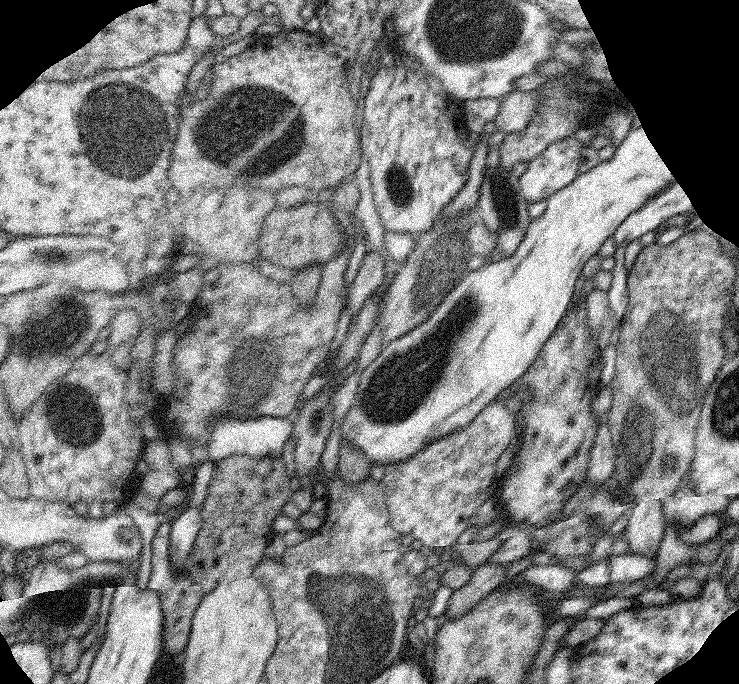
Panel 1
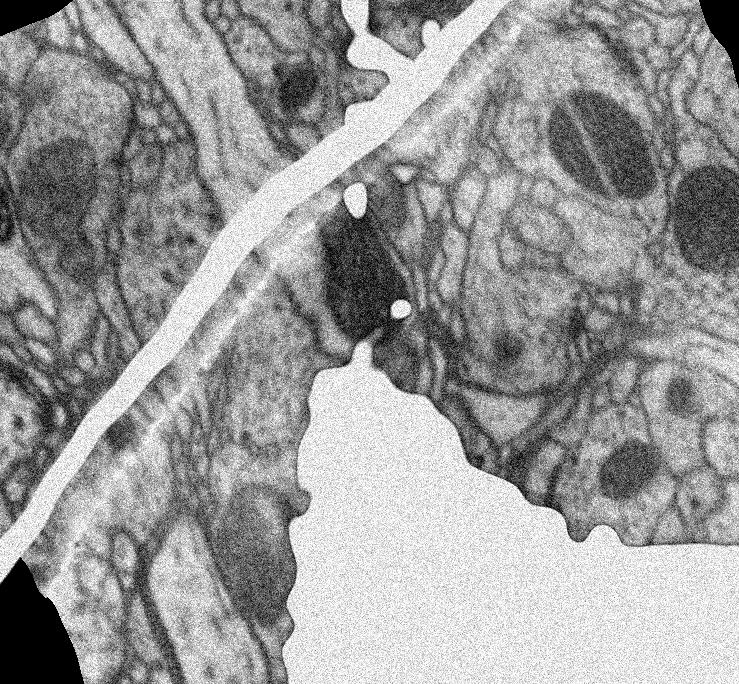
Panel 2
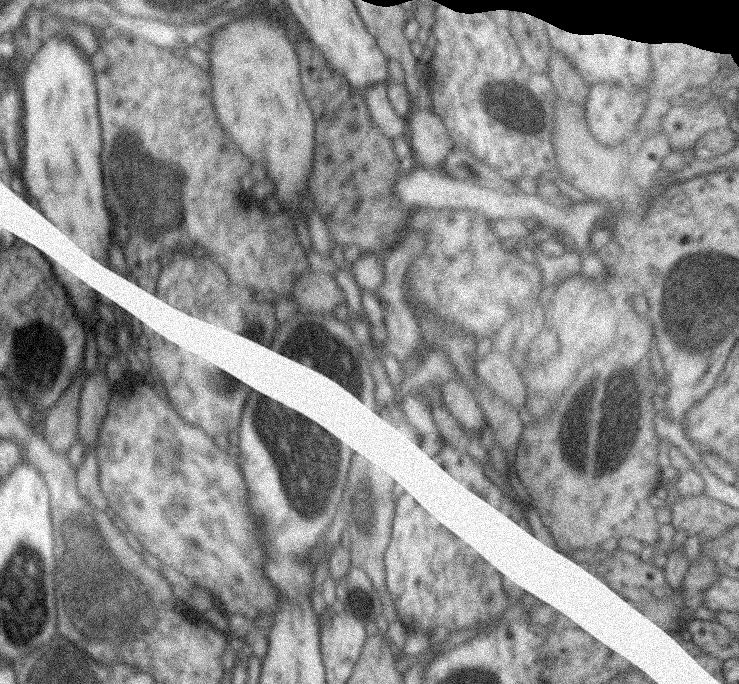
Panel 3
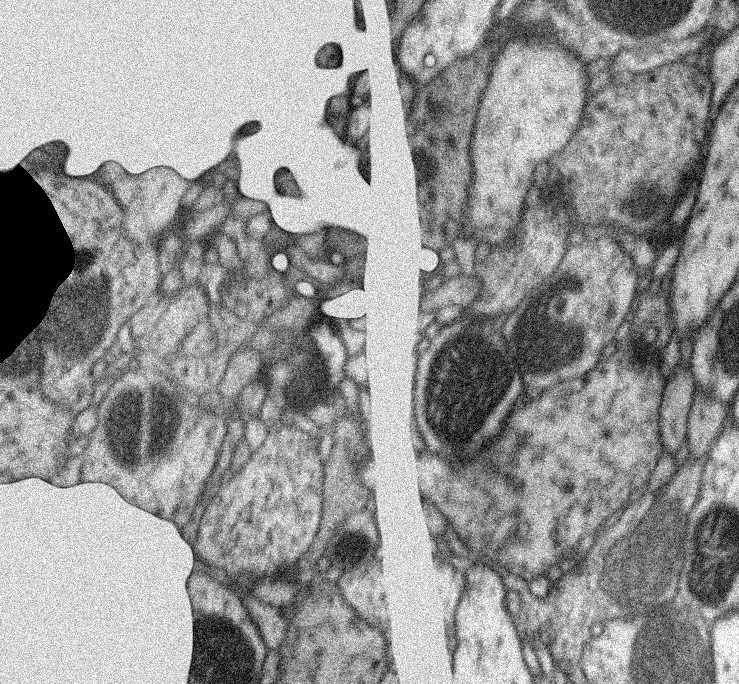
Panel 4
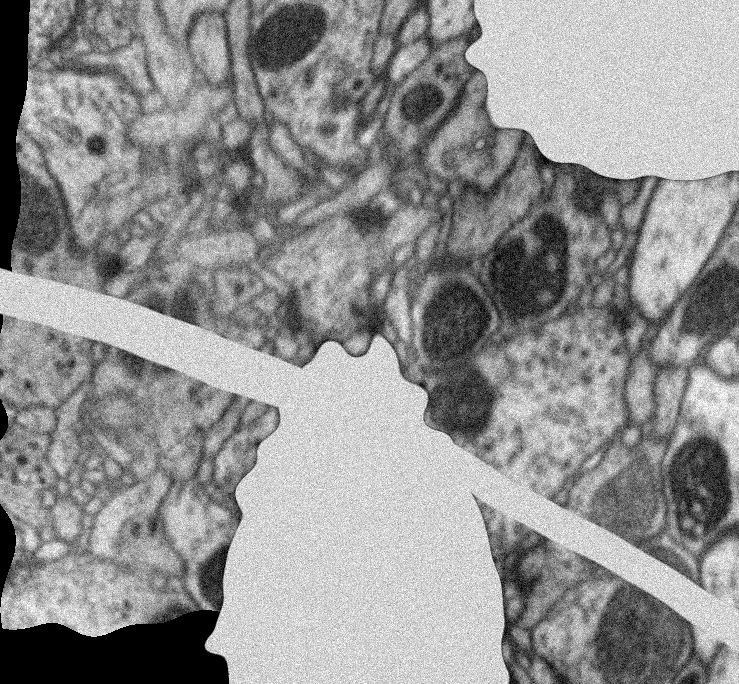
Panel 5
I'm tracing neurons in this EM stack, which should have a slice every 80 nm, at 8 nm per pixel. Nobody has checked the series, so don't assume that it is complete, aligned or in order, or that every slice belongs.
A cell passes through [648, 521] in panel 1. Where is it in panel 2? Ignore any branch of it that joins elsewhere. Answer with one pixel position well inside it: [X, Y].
[30, 324]

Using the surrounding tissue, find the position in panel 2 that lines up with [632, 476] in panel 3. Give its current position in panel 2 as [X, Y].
[604, 80]

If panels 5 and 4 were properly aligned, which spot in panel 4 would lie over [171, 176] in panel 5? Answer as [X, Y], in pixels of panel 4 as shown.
[144, 274]

